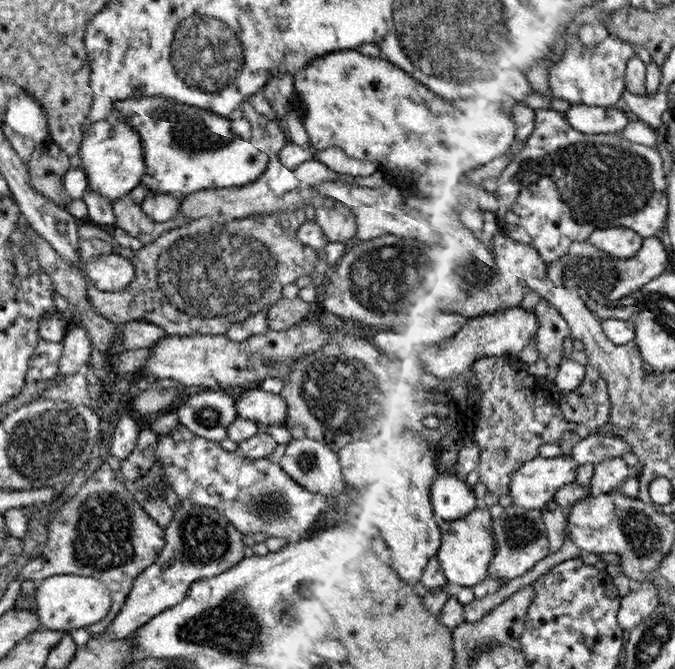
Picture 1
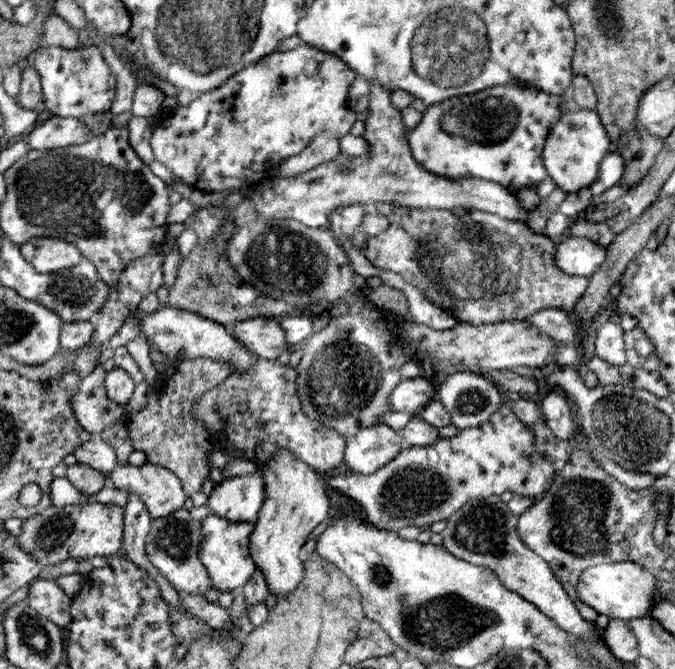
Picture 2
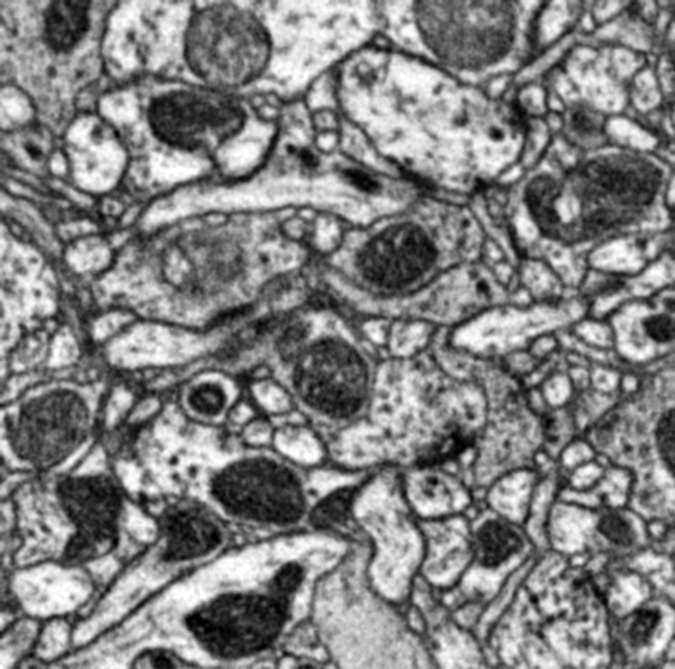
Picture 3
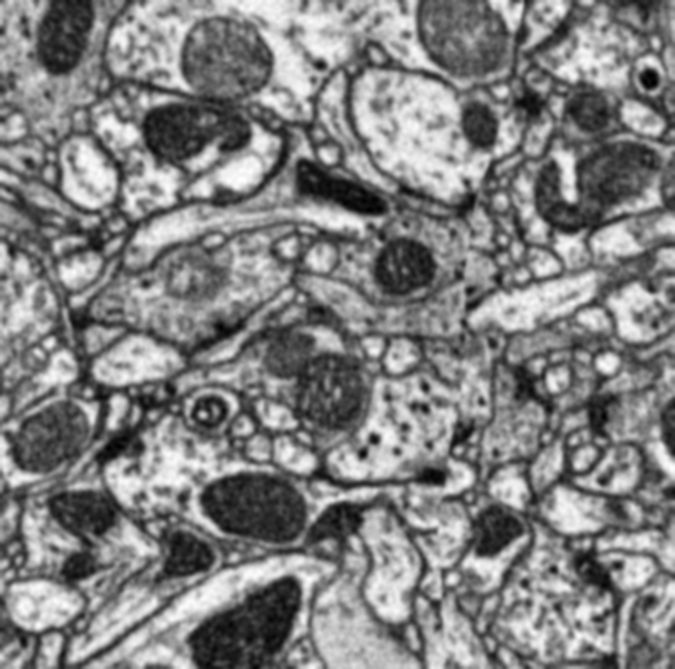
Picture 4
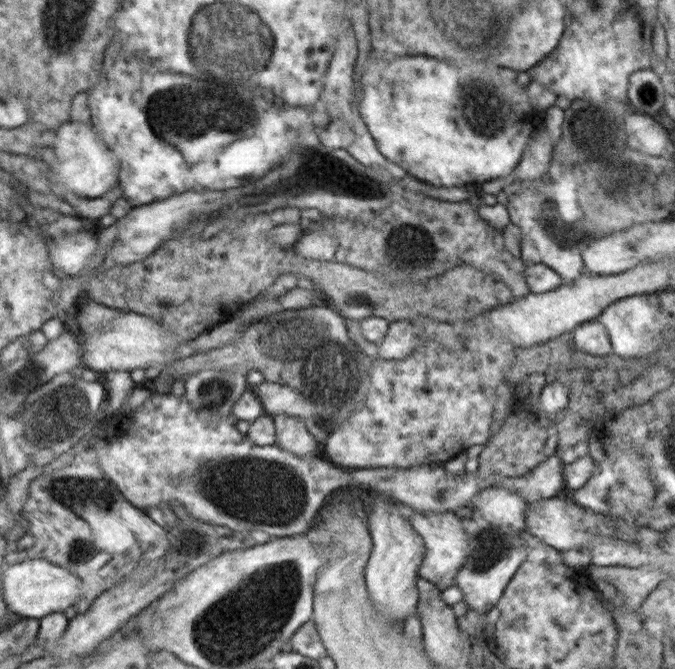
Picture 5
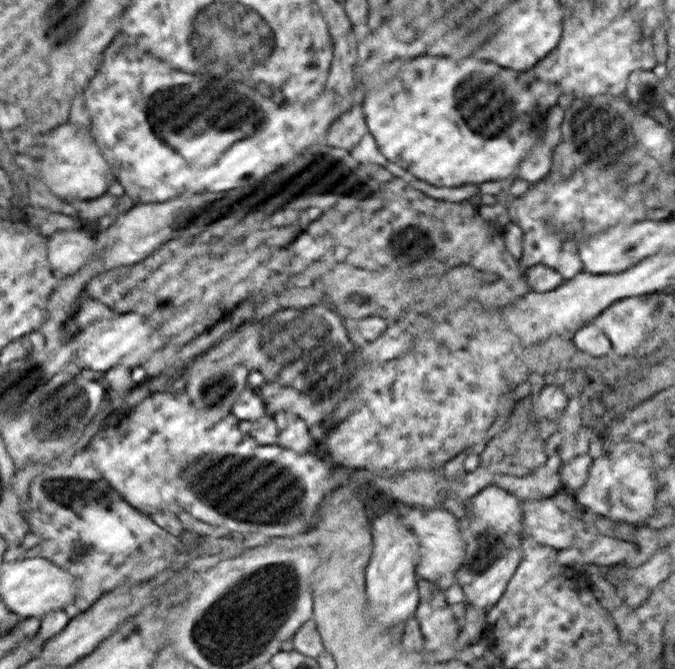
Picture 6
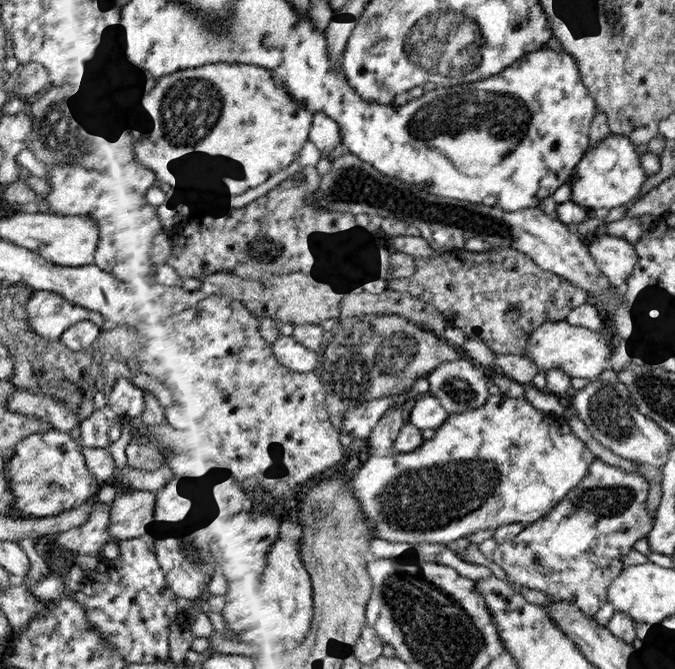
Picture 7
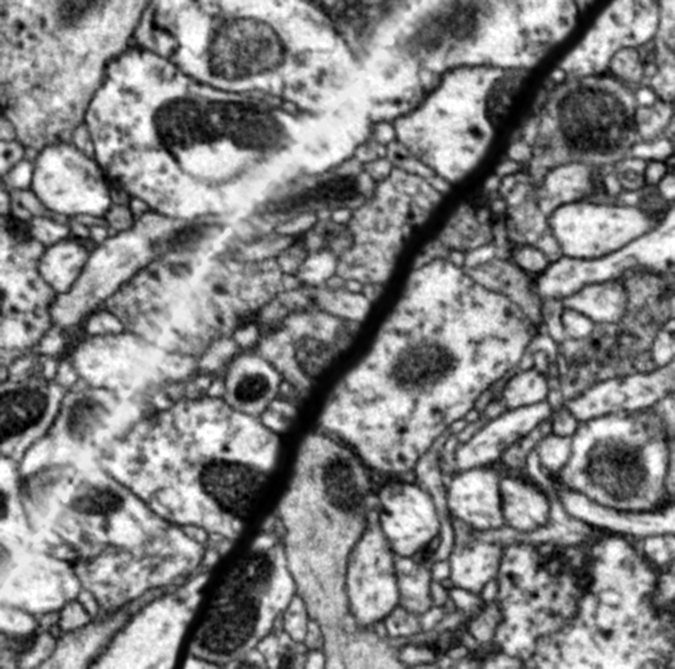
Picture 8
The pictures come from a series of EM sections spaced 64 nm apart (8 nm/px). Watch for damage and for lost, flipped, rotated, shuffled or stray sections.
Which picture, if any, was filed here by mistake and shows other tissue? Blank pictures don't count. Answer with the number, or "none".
none

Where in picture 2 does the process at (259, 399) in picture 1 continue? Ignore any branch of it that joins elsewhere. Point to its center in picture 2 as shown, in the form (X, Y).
(410, 396)

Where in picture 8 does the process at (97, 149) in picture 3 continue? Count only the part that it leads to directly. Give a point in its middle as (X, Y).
(66, 180)

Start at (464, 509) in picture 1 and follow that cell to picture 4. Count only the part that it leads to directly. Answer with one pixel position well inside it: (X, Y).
(167, 469)

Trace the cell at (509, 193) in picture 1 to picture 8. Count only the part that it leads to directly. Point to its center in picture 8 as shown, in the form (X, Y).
(530, 206)

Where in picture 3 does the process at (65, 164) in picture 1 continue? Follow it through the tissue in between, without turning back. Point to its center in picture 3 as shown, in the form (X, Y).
(31, 147)

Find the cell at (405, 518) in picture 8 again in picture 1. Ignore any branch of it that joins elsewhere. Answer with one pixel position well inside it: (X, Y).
(467, 545)

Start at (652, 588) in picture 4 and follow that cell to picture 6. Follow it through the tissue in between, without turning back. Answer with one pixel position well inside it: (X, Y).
(672, 595)

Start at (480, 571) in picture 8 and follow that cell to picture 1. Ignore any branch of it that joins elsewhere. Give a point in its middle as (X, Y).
(521, 541)

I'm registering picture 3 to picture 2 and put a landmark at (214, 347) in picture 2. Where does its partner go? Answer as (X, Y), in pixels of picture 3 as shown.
(460, 347)

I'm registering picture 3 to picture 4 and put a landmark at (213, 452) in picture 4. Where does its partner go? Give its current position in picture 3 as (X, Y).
(215, 436)

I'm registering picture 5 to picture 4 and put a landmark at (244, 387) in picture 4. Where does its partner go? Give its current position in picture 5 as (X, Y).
(246, 371)

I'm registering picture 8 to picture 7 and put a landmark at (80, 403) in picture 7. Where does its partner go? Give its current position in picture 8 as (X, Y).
(576, 391)

